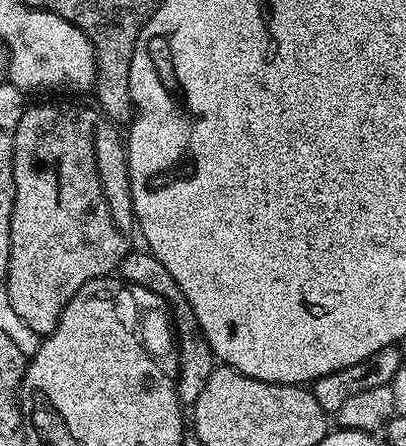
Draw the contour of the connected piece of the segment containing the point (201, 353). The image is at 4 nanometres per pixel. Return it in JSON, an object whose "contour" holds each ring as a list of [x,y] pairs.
{"contour":[[[130,251],[122,259],[118,273],[125,282],[128,280],[130,284],[137,285],[138,288],[145,289],[146,292],[153,293],[156,297],[164,297],[163,304],[171,313],[175,336],[178,338],[180,381],[175,382],[176,394],[180,397],[181,406],[195,405],[198,395],[202,395],[202,387],[206,387],[206,379],[210,379],[214,368],[214,358],[211,347],[205,342],[196,324],[196,316],[186,295],[182,295],[182,287],[178,287],[178,283],[174,283],[174,275],[170,275],[170,271],[166,271],[166,267],[162,267],[162,263],[156,256],[147,251],[141,251],[141,253]]]}

